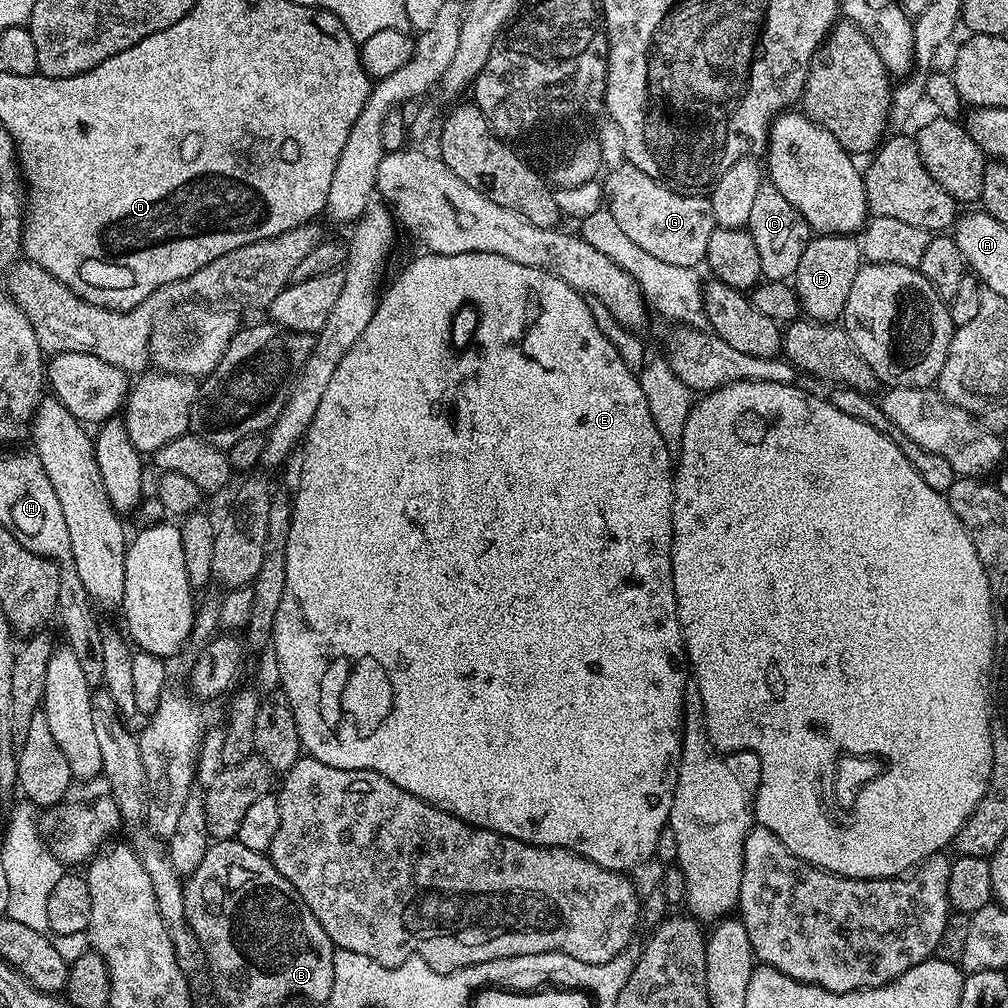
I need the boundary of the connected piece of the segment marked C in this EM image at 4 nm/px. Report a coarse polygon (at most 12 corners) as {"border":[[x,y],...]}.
{"border":[[761,179],[746,225],[764,280],[791,281],[812,227]]}

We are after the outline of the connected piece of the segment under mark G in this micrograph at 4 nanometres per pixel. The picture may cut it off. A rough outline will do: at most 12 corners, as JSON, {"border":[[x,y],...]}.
{"border":[[620,162],[604,180],[618,228],[697,269],[718,226],[707,195]]}

